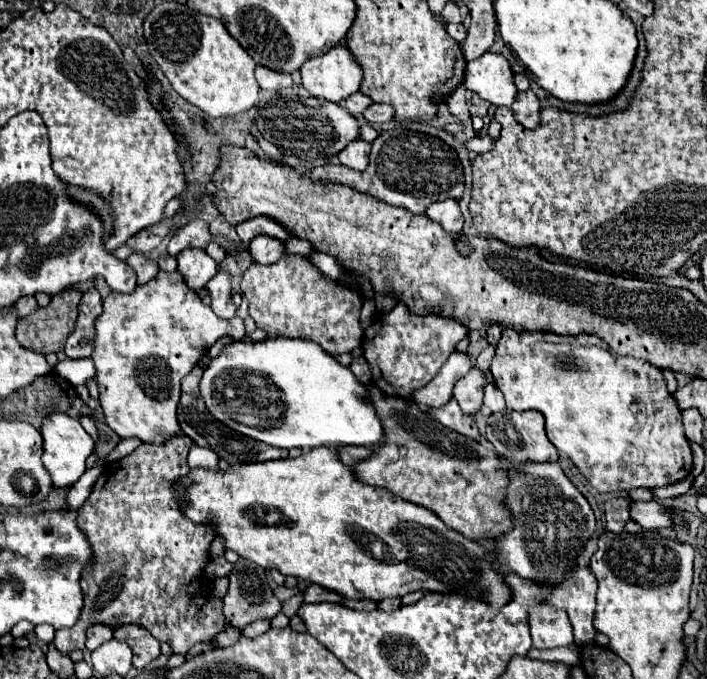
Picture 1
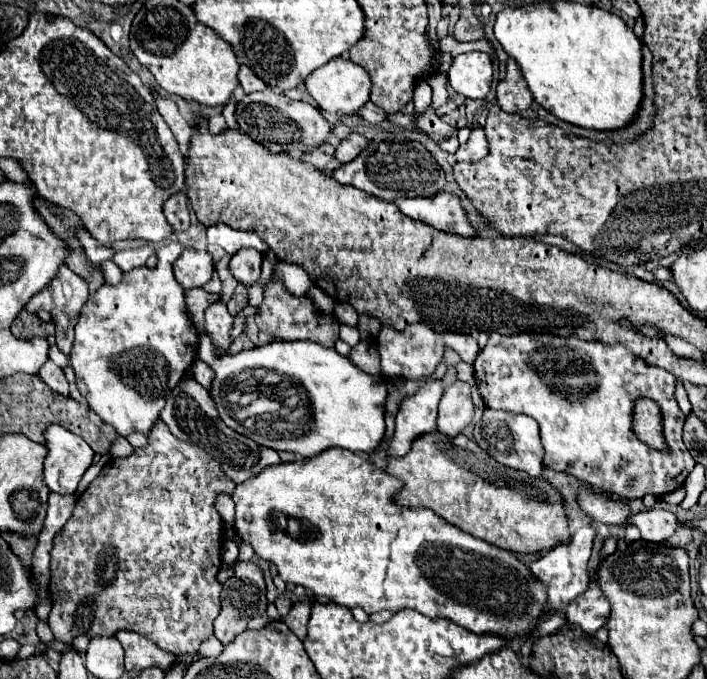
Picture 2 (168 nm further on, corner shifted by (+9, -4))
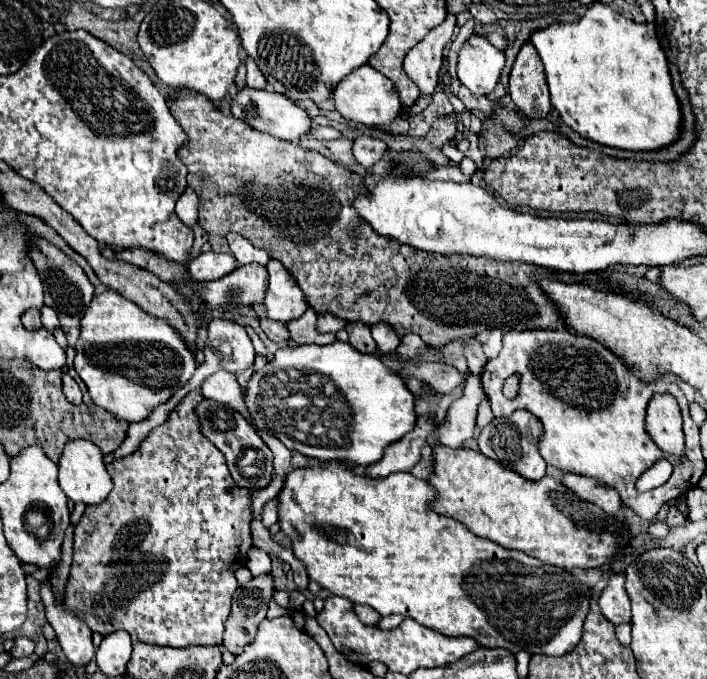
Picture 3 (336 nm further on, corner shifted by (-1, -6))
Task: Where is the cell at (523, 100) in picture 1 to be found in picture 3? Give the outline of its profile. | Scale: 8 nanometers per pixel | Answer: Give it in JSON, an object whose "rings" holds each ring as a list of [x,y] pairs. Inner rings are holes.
{"rings":[[[524,43],[510,73],[510,97],[516,107],[530,119],[542,119],[550,111],[550,97],[544,67],[536,49]]]}

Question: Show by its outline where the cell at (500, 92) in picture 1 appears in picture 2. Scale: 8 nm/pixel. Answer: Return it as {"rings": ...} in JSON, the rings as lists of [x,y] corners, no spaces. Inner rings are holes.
{"rings":[[[486,53],[456,55],[448,71],[448,81],[456,93],[470,99],[486,99],[492,83],[492,61]]]}

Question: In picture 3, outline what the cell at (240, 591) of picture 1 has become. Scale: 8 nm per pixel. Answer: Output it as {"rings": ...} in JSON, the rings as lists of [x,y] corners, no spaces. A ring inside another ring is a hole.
{"rings":[[[264,573],[252,577],[244,587],[238,587],[232,597],[232,613],[224,623],[224,647],[238,655],[256,637],[258,625],[266,617],[268,603],[274,595],[274,575]]]}

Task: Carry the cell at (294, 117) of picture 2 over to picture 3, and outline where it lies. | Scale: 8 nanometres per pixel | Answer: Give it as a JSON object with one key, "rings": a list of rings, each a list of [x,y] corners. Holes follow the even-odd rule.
{"rings":[[[244,87],[232,101],[232,115],[236,119],[242,119],[256,131],[270,133],[272,137],[290,141],[290,143],[298,143],[304,135],[310,135],[310,129],[312,129],[312,117],[308,115],[308,111],[296,105],[294,101],[290,101],[288,97],[278,95],[276,91],[256,91],[256,89]]]}

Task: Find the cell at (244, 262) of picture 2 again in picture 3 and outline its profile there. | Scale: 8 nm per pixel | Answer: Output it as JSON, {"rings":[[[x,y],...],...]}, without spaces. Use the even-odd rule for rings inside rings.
{"rings":[[[242,265],[236,267],[228,277],[212,283],[192,283],[194,291],[202,301],[222,307],[222,305],[252,305],[264,301],[264,291],[268,287],[268,271],[264,265]]]}

